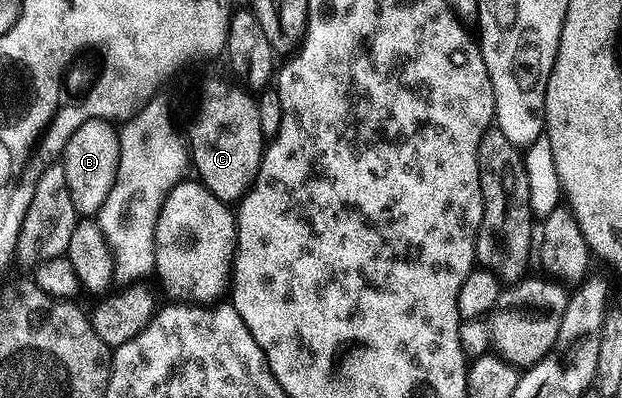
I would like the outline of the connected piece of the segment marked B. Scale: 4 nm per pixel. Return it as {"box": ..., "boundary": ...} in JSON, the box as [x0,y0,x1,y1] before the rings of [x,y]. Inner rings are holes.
{"box":[61,118,119,216],"boundary":[[[89,118],[72,133],[61,154],[61,165],[72,203],[79,216],[95,216],[111,192],[119,167],[119,130],[111,121]]]}

